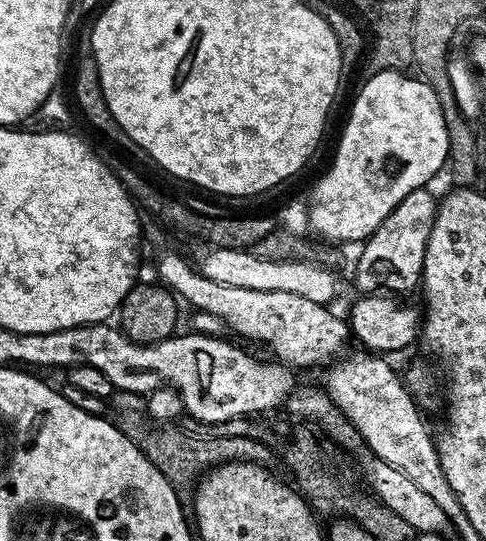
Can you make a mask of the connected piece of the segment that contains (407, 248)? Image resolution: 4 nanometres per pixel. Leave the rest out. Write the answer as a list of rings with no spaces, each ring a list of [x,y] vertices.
[[[428,187],[415,190],[383,218],[380,226],[374,230],[369,239],[364,241],[361,257],[357,260],[357,284],[365,294],[401,294],[397,292],[409,292],[412,288],[416,289],[421,282],[423,274],[423,258],[427,254],[427,242],[431,238],[431,226],[435,226],[437,217],[438,197],[433,197],[429,193]]]

